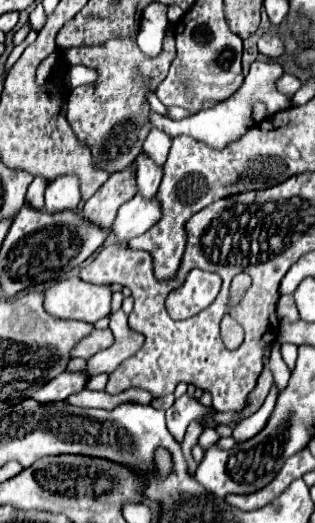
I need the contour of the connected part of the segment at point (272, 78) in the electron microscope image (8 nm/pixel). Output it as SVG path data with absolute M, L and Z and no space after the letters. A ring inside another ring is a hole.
M254 62L250 66L248 76L244 78L244 84L240 86L238 92L234 92L232 98L226 98L220 104L214 104L208 110L200 110L198 114L192 114L184 120L170 120L166 116L160 116L156 112L150 114L150 124L170 136L192 136L204 144L208 144L210 148L226 148L228 144L236 142L240 136L244 136L244 132L248 132L248 128L252 128L254 122L254 106L258 102L262 102L268 110L268 114L276 114L284 108L288 108L288 98L284 94L280 94L276 90L276 82L278 78L284 74L284 68L278 62Z

